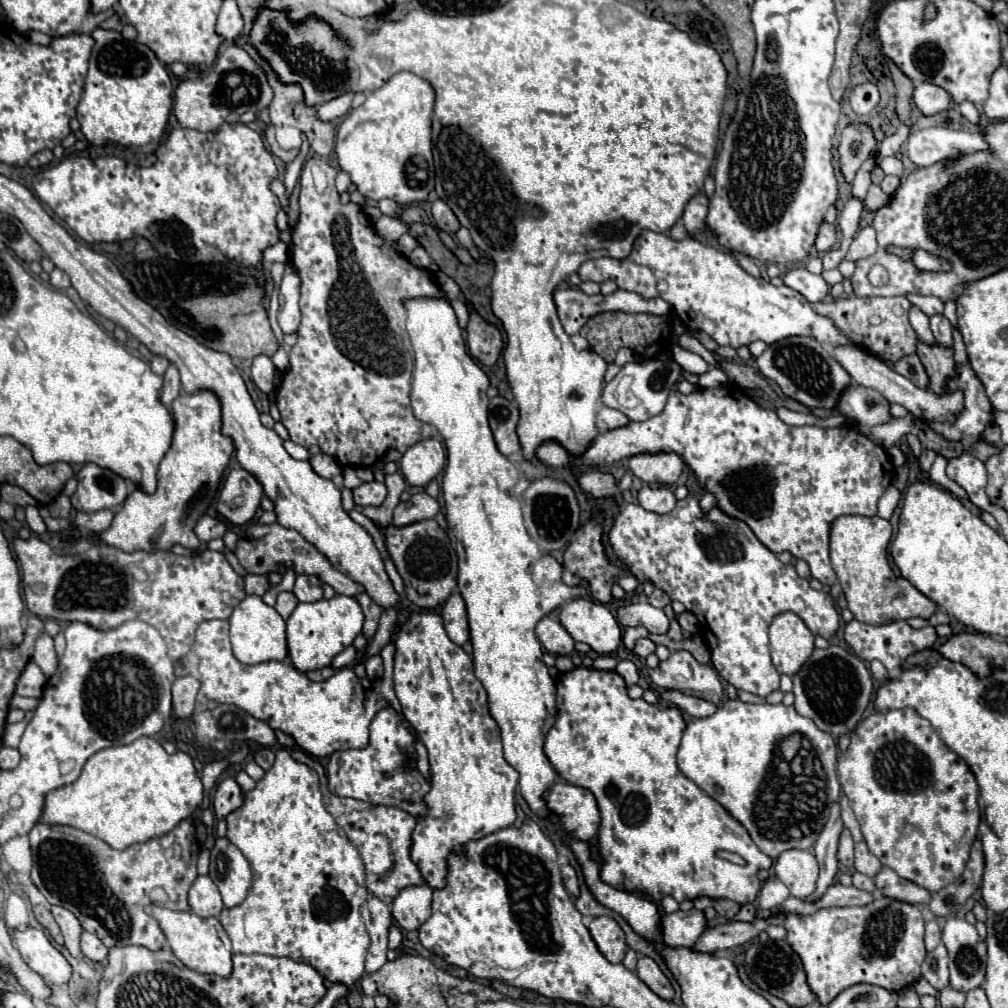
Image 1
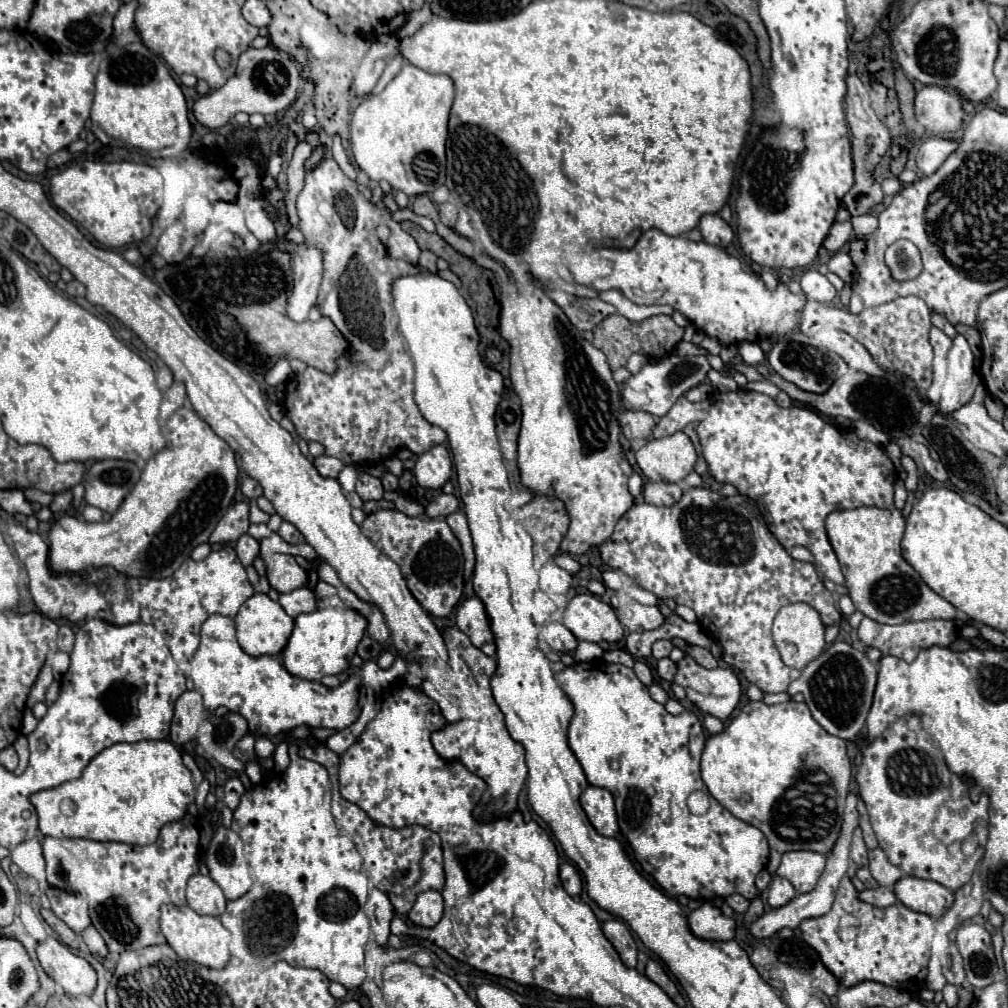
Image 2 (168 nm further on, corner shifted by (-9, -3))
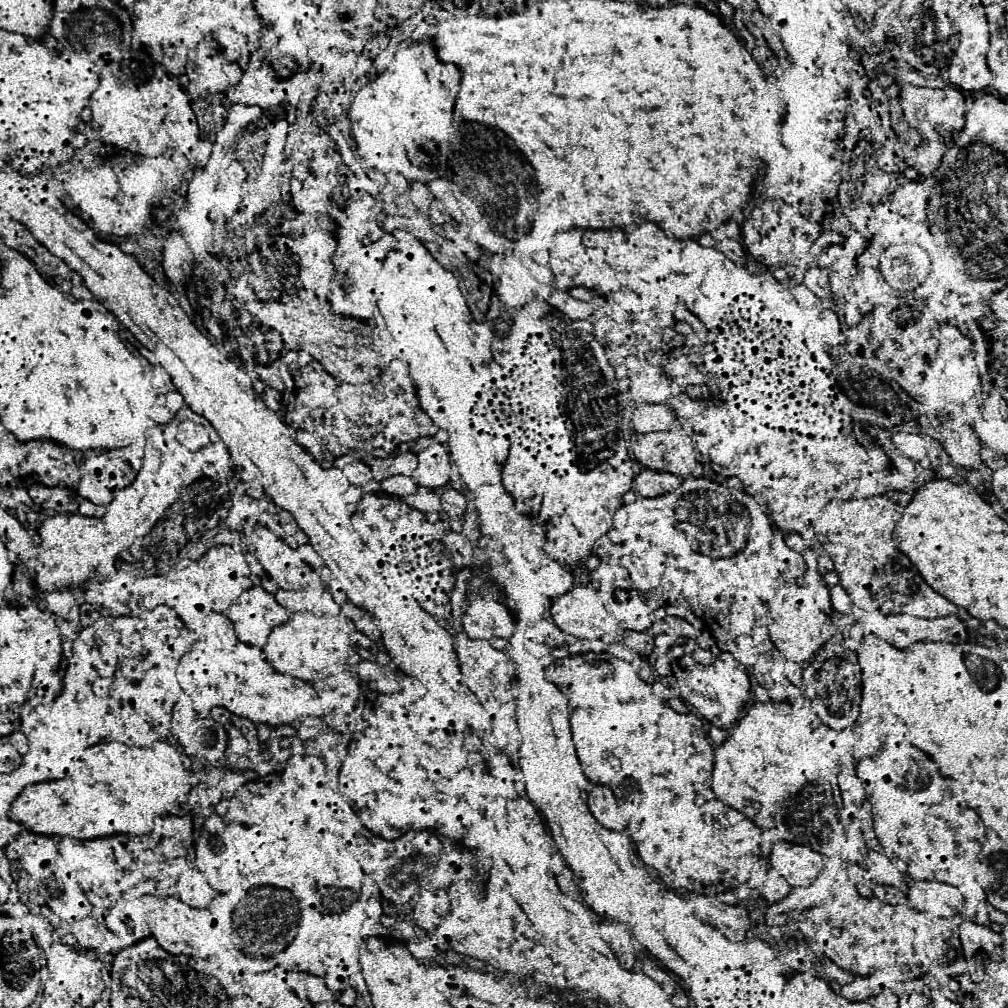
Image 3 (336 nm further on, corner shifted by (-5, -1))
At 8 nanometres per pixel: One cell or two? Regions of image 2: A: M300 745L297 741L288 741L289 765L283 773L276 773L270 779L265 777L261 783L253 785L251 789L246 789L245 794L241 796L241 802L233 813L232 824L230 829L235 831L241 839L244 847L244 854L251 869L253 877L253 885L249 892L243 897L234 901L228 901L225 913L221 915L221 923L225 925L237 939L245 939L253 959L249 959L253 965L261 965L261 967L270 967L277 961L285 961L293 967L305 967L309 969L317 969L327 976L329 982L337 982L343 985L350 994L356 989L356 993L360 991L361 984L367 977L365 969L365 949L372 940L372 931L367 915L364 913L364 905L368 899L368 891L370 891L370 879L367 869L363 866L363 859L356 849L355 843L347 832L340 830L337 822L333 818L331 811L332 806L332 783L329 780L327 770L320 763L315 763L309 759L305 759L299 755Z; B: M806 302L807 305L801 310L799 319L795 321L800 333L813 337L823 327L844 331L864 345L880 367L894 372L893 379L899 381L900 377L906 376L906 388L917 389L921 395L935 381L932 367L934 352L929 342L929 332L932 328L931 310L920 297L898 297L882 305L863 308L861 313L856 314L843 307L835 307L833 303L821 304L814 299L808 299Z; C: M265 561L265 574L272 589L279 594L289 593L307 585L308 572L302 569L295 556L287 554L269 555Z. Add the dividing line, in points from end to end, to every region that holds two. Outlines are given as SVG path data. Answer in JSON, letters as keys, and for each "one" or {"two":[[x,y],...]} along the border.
{"A":"one","B":"one","C":"one"}

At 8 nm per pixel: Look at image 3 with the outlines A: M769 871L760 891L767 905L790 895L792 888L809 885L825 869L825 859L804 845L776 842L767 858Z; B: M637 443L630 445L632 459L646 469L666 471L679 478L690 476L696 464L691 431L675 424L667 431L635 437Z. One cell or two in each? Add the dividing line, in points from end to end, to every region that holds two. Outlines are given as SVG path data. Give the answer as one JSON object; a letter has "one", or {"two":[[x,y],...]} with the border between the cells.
{"A":{"two":[[769,870],[772,869],[776,872],[791,888]]},"B":"one"}

